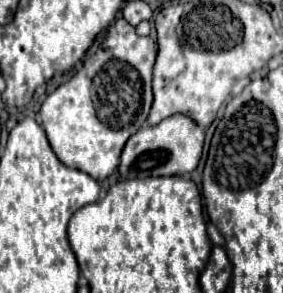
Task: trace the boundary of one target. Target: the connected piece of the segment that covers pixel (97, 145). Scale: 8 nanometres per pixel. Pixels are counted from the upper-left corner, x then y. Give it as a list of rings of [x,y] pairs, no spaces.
[[[117,19],[107,29],[99,49],[83,61],[75,75],[43,101],[37,121],[45,129],[59,161],[79,169],[95,181],[107,179],[117,167],[127,139],[145,127],[153,93],[151,75],[157,47],[151,37],[137,35],[135,27]]]

